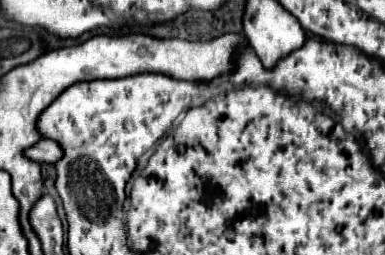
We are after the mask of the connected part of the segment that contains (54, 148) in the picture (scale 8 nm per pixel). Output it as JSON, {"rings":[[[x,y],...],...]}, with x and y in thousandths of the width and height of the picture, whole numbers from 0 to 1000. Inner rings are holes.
{"rings":[[[109,545],[68,592],[68,616],[99,639],[145,639],[161,624],[161,576],[135,545]]]}

